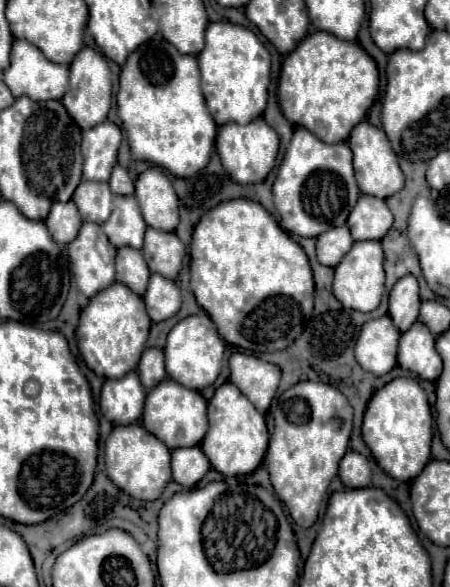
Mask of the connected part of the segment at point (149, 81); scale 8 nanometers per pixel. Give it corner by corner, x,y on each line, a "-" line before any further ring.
161,34
141,44
121,68
117,114
123,120
133,158
155,162
179,178
191,178
207,166
217,124
201,94
197,58
179,54

